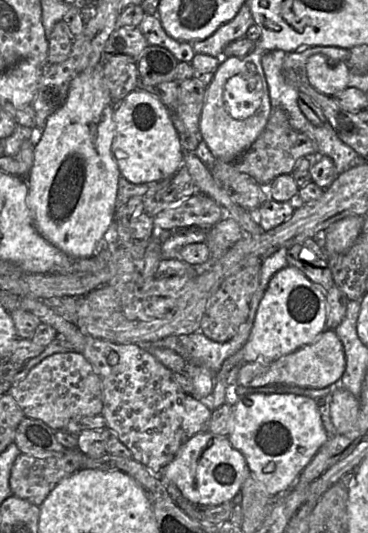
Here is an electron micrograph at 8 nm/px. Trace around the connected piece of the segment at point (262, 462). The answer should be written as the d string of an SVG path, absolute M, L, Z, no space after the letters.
M254 393L240 397L232 406L228 441L244 457L251 475L260 482L269 495L284 494L297 480L322 445L329 439L322 423L321 408L317 399L293 393Z

